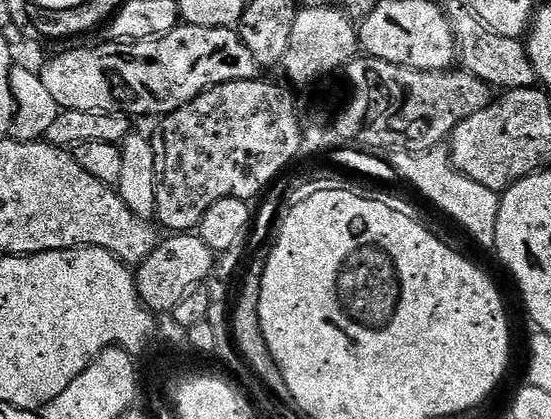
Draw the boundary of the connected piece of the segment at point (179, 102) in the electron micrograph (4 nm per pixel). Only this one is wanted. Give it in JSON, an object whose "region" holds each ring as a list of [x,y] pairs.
{"region":[[[181,24],[166,36],[153,38],[151,42],[109,41],[107,45],[96,46],[93,50],[72,50],[46,63],[44,70],[39,71],[40,79],[46,84],[46,92],[54,96],[61,110],[90,114],[119,112],[124,116],[137,114],[140,118],[156,120],[163,115],[173,114],[215,86],[255,79],[259,75],[256,73],[262,70],[235,29],[198,28]]]}

